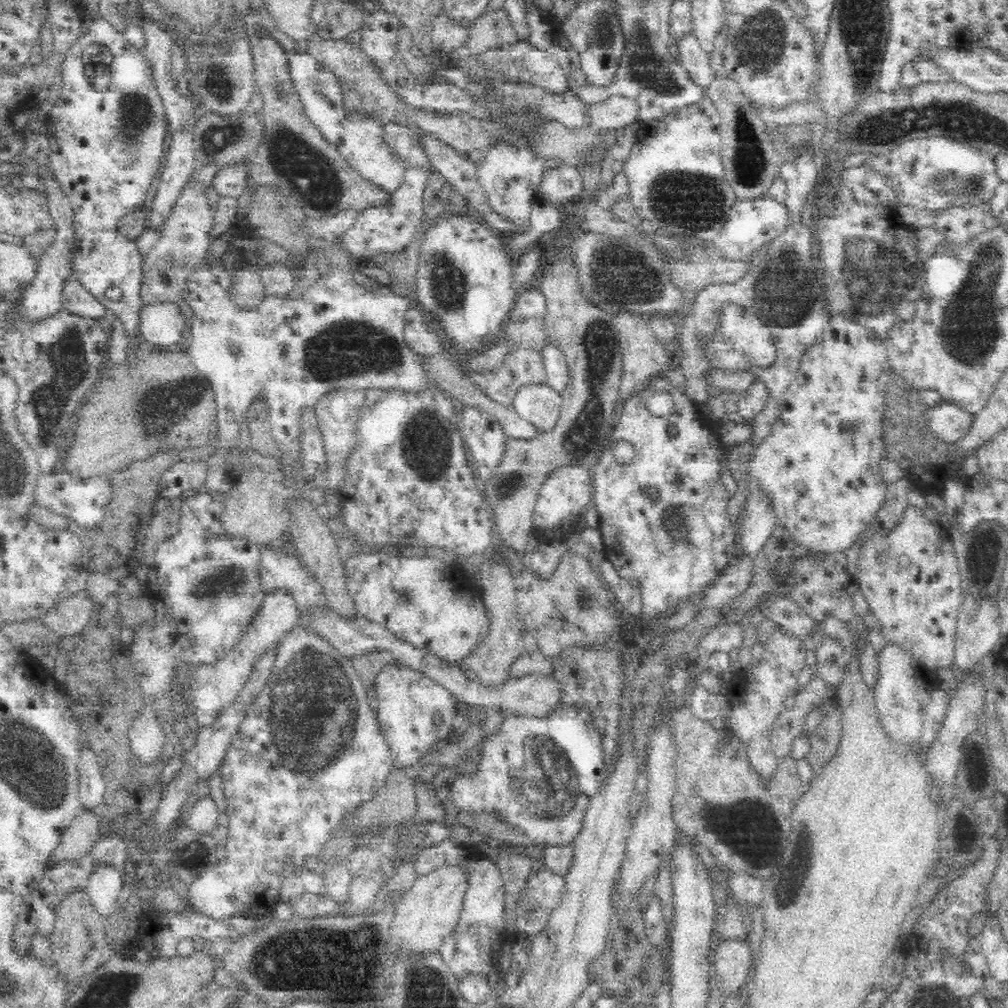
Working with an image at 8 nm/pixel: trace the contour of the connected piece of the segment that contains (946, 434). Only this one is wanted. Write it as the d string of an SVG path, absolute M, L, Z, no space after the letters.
M946 400L932 407L927 415L931 420L930 428L949 442L958 442L964 438L973 428L976 418L976 414Z

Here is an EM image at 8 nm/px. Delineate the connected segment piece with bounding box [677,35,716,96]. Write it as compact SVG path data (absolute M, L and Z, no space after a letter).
M693 35L686 37L685 41L678 42L677 46L680 51L680 61L688 77L696 87L700 88L702 96L707 96L711 82L714 80L712 76L716 74L710 67L710 54L700 49Z

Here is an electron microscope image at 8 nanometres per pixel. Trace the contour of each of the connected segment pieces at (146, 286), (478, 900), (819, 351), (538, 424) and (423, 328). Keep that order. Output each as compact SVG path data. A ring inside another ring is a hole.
M191 175L184 182L180 194L174 204L173 212L168 218L166 230L160 240L149 251L143 260L142 299L144 303L160 303L180 300L179 293L189 275L198 267L205 256L210 243L210 228L213 223L213 208L204 193L202 180Z
M452 839L435 843L430 848L424 848L418 852L412 866L415 876L418 877L426 876L442 866L458 868L458 871L466 877L466 888L462 892L458 920L454 928L442 939L437 952L446 968L457 977L470 973L493 977L498 968L501 947L509 940L509 933L502 926L504 887L502 887L498 867L474 846L458 845Z
M904 300L893 306L885 316L872 315L852 319L842 315L834 315L830 319L830 324L822 331L822 336L818 342L815 342L814 346L810 347L801 358L796 377L790 384L785 396L785 408L782 409L782 414L775 422L774 430L771 430L769 437L759 446L759 451L755 454L755 459L751 464L752 482L756 483L756 480L759 480L761 484L765 484L765 488L769 488L778 515L779 530L786 534L787 539L793 541L796 549L823 551L829 553L830 556L839 554L844 546L848 546L852 542L854 534L872 520L878 506L884 500L887 493L887 481L882 474L881 462L887 458L889 451L884 436L883 418L886 406L884 396L886 396L886 388L888 388L886 384L890 382L893 370L888 362L887 350L885 344L882 344L882 338L887 330L896 323L896 320L911 319L914 312L914 300Z
M547 384L524 386L514 403L522 412L526 422L536 428L537 433L549 433L559 417L561 393L554 392Z
M411 305L402 316L402 339L406 348L414 353L434 354L443 350L438 335L428 329L421 310Z

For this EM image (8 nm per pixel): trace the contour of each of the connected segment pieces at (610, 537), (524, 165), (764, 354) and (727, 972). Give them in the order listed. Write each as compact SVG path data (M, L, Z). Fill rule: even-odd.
M648 388L638 391L635 395L632 395L624 404L624 408L619 414L614 416L613 429L610 432L608 438L608 444L604 447L601 452L598 464L595 464L590 471L594 481L592 482L593 493L592 498L595 500L595 507L598 512L598 519L600 524L598 525L599 531L601 532L601 539L603 540L603 551L608 557L608 560L616 567L616 570L627 578L637 580L642 587L644 606L642 612L648 617L658 620L658 616L670 605L681 606L689 596L692 594L699 594L704 588L709 585L716 577L720 575L734 560L733 557L736 555L739 548L739 528L741 525L741 519L738 518L737 522L732 522L730 516L728 516L728 502L732 500L726 484L724 484L724 478L722 478L722 470L726 470L726 464L720 462L720 454L725 452L726 448L720 438L719 430L716 429L716 424L712 426L710 424L712 420L717 420L719 413L706 415L704 410L701 409L700 403L696 402L692 397L688 396L688 400L692 399L692 410L688 412L686 408L682 406L676 406L674 403L674 410L666 416L652 416L646 407L644 407L644 400L646 396L650 396L652 390L648 392ZM618 439L628 440L630 445L635 450L634 458L628 465L619 464L616 460L616 452L613 443L616 443ZM650 488L656 490L656 496L652 496Z
M508 145L490 146L486 158L477 166L477 177L482 187L484 198L496 212L510 218L528 220L531 207L539 199L539 185L547 166L548 164L544 160L540 159L540 157L536 159L536 155L528 153L526 149L518 151L518 149L508 147Z
M728 306L726 308L722 330L715 336L713 344L715 344L713 346L713 350L715 350L715 361L713 364L717 365L715 368L748 370L751 365L754 367L766 367L776 360L777 346L774 342L770 327L766 326L758 315L754 315L754 312L746 307Z
M754 936L742 940L720 943L716 949L715 981L727 990L736 990L746 982L751 967L755 964L750 942Z

